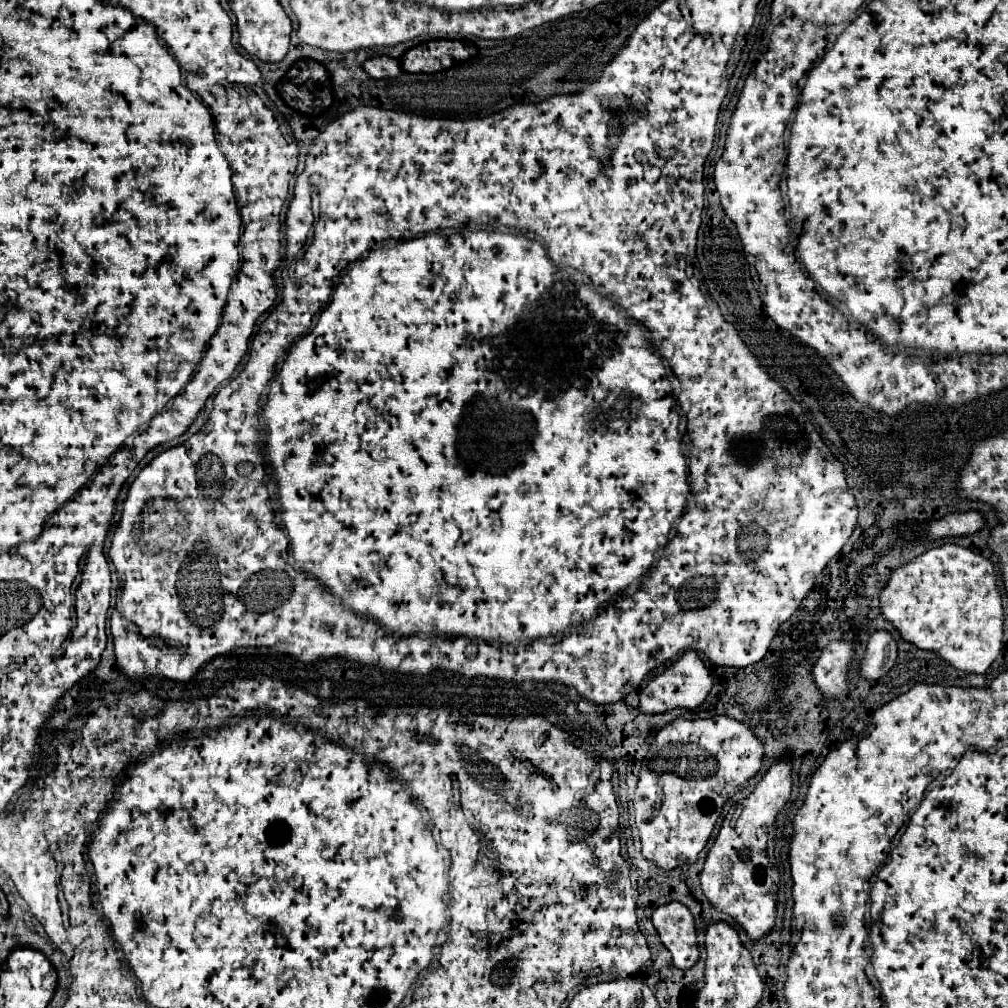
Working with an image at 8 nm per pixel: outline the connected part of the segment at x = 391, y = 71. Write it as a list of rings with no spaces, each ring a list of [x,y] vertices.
[[[389,56],[369,58],[369,60],[363,64],[363,70],[365,70],[371,78],[393,78],[393,76],[399,76],[399,74],[403,72],[399,60],[389,58]]]

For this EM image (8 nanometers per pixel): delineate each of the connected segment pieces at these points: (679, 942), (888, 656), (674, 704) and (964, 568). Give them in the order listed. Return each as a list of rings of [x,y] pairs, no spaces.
[[[669,902],[653,912],[653,926],[665,948],[673,954],[673,964],[681,970],[695,966],[699,960],[695,922],[689,908],[681,902]]]
[[[875,630],[867,642],[861,676],[877,680],[885,676],[897,660],[897,640],[889,630]]]
[[[687,650],[675,664],[671,664],[663,672],[659,672],[645,686],[645,690],[641,690],[639,710],[643,714],[663,714],[663,712],[671,710],[671,708],[689,708],[691,710],[691,708],[697,708],[705,700],[711,686],[713,686],[711,672],[705,668],[705,664],[703,664],[703,660],[699,658],[697,652]]]
[[[943,544],[927,550],[913,562],[895,570],[881,592],[883,616],[901,632],[903,640],[923,650],[937,652],[943,660],[951,662],[959,670],[973,674],[985,674],[987,668],[997,660],[1003,646],[1003,598],[997,586],[997,572],[991,560],[985,556],[957,546]]]

